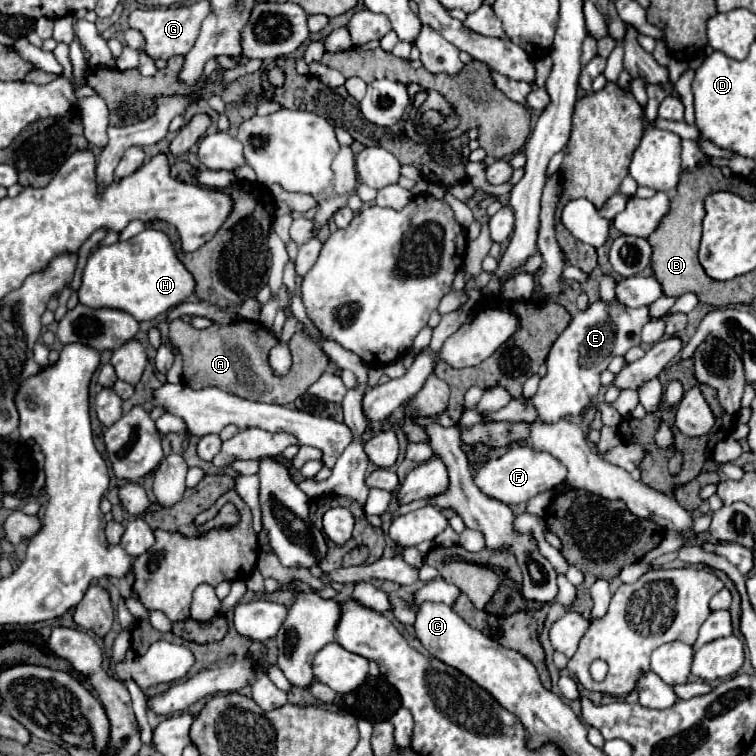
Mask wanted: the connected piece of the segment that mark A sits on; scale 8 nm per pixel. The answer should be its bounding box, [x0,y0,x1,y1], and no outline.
[169,320,329,404]

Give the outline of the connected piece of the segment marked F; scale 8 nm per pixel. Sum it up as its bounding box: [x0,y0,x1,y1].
[475,444,567,504]

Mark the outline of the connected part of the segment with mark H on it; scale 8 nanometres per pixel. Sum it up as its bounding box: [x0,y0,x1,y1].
[77,228,195,322]

